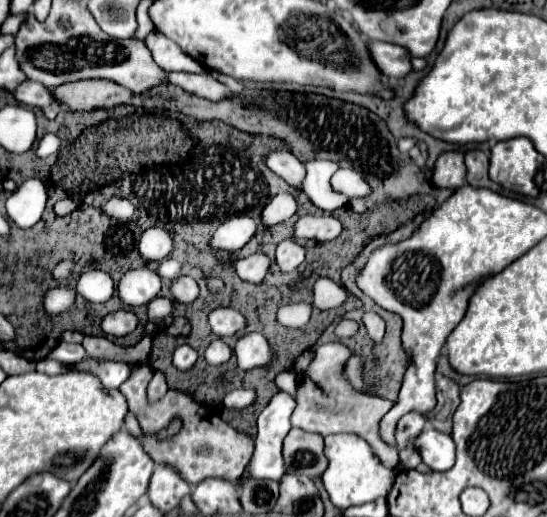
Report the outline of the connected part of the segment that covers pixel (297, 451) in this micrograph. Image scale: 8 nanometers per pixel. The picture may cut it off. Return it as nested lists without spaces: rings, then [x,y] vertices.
[[[290,429],[284,439],[284,465],[286,471],[294,471],[308,477],[318,477],[326,469],[324,439],[316,433],[306,433],[302,429]]]

